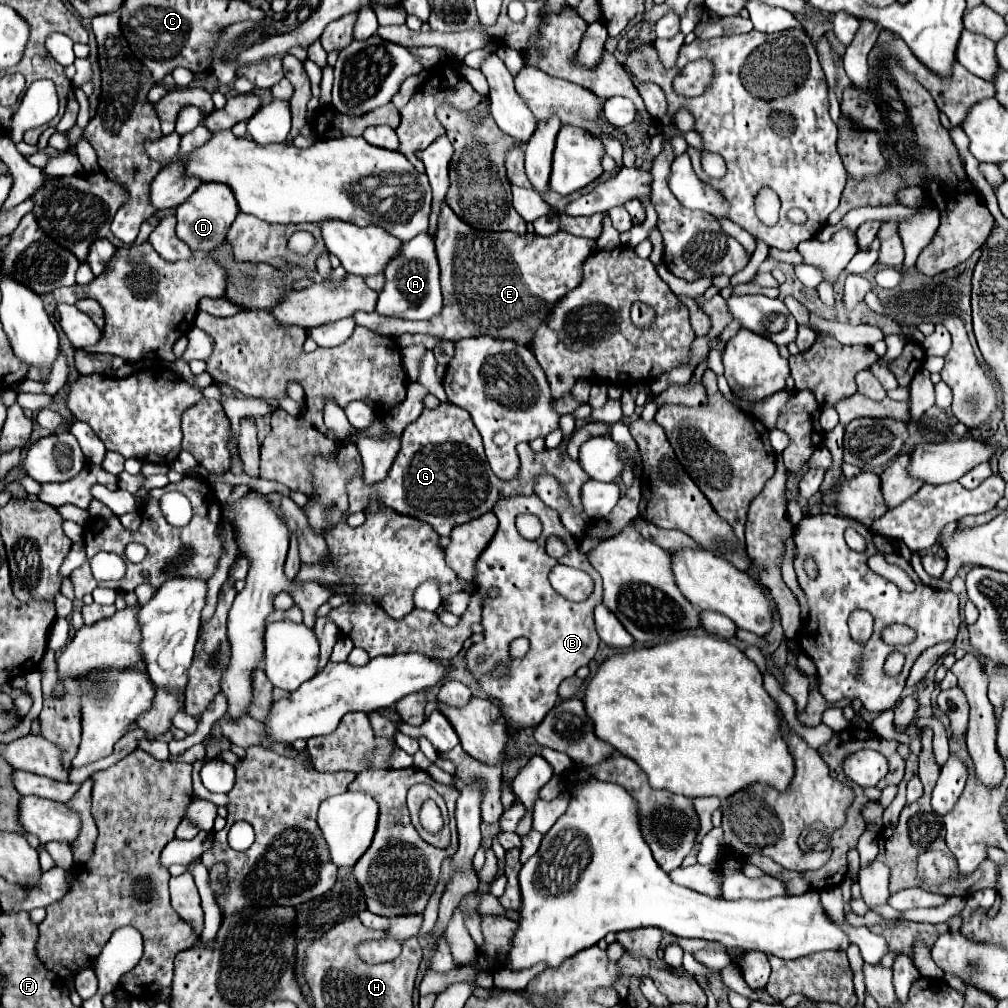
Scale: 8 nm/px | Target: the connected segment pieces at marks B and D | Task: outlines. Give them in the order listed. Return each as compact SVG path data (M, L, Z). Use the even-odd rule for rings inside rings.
M515 496L503 498L493 508L495 516L499 518L499 528L495 538L483 550L477 562L477 590L485 596L483 602L483 628L485 640L475 644L467 652L467 668L477 680L477 684L489 696L501 700L503 716L507 718L509 728L529 728L537 726L545 714L557 704L557 688L559 684L573 676L581 666L587 666L597 652L599 634L595 632L593 610L603 600L601 578L595 568L587 562L587 558L577 550L577 540L565 530L559 520L559 514L545 506L537 496ZM517 514L535 514L543 522L543 534L539 540L529 542L525 540L517 528L515 518ZM549 536L557 536L567 546L567 554L561 558L551 558L545 552L545 542ZM557 564L573 566L577 570L587 572L593 582L593 594L583 602L569 602L561 594L557 594L549 584L549 570ZM495 588L499 594L497 598L489 598L487 592ZM515 638L529 640L529 652L523 658L509 658L509 646ZM505 662L511 670L509 678L491 678L489 672L499 664Z
M203 182L181 206L177 206L177 238L191 250L215 250L225 242L227 232L239 214L233 190L221 182Z

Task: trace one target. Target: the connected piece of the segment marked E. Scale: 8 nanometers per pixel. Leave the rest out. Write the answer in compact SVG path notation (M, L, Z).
M443 204L435 250L443 292L443 308L435 318L425 322L407 322L383 318L375 312L357 312L357 324L383 336L419 332L453 342L469 336L493 336L513 338L515 342L529 346L533 332L549 316L551 306L581 282L581 264L595 250L595 242L571 236L563 230L551 236L539 236L535 232L515 234L475 230Z

